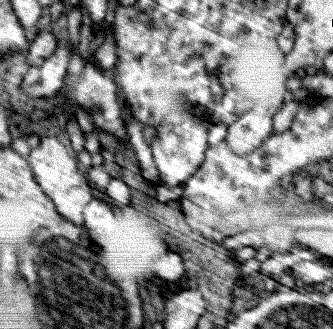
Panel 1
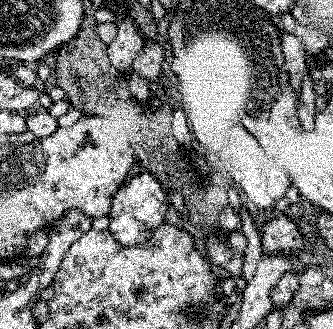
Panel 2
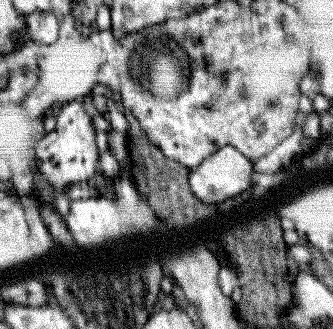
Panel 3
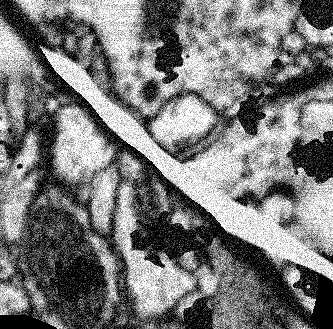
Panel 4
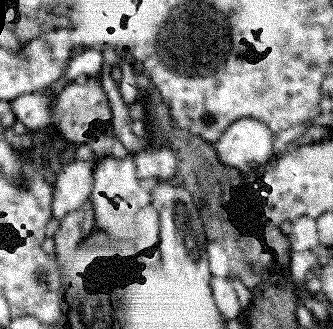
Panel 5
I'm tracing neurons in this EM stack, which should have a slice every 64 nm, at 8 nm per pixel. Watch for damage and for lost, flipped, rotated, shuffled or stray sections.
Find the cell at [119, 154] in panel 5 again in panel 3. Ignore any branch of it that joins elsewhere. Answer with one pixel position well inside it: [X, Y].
[76, 192]

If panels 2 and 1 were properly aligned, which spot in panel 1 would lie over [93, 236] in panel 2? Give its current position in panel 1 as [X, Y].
[227, 119]

